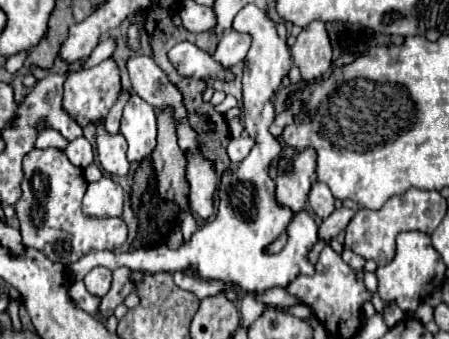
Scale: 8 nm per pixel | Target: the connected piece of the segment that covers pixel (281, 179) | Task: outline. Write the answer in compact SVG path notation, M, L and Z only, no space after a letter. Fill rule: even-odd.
M303 150L293 160L291 172L275 178L275 202L289 208L293 214L303 212L315 178L315 154L313 150Z

